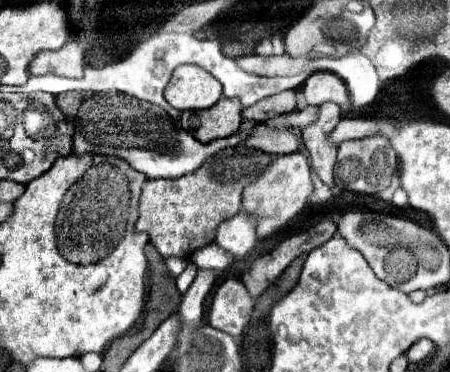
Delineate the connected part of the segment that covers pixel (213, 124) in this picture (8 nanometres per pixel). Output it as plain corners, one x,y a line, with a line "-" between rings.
222,97
216,105
204,111
182,111
182,129
202,143
210,143
218,137
238,133
242,123
242,105
238,99

